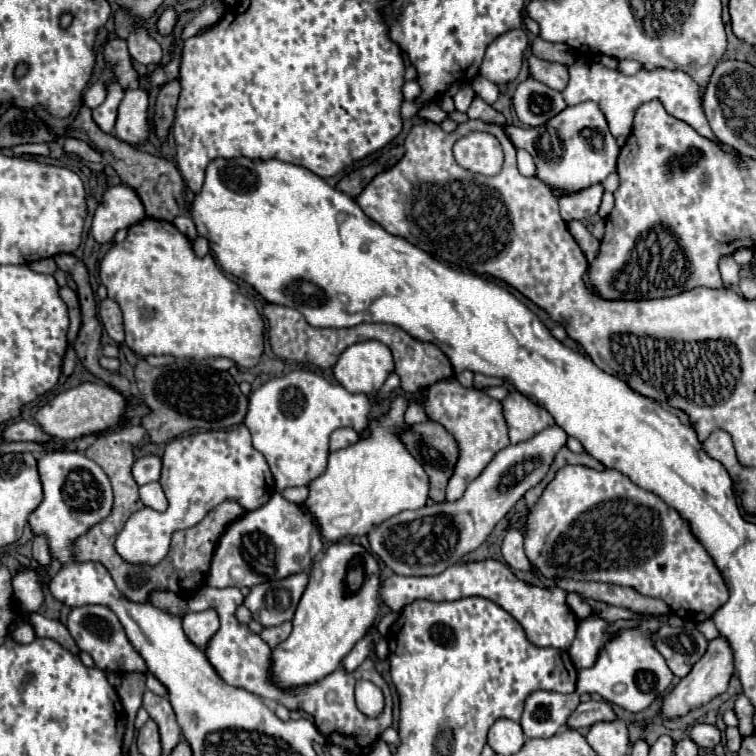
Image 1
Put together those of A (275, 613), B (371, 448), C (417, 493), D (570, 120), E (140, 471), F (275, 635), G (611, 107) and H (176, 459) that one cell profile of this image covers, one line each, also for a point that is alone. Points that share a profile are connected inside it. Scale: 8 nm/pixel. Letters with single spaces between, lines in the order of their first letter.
A
B C
D
E
F
G
H

